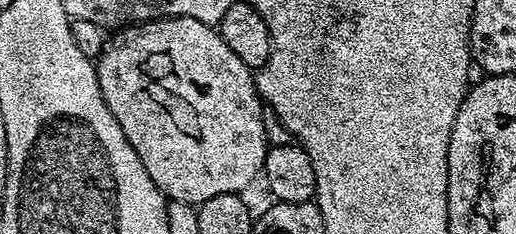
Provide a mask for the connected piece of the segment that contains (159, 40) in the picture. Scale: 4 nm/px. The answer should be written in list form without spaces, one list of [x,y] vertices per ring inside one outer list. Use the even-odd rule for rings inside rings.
[[[164,18],[149,21],[139,28],[125,29],[116,36],[117,38],[113,42],[111,39],[110,44],[105,45],[104,54],[95,63],[100,91],[106,100],[106,108],[110,108],[110,112],[114,116],[114,120],[118,120],[122,132],[126,132],[126,140],[130,140],[130,148],[134,148],[134,152],[138,152],[138,160],[142,160],[142,168],[146,168],[146,172],[150,172],[150,180],[154,180],[154,184],[163,192],[165,199],[199,207],[201,203],[216,196],[240,194],[255,178],[261,177],[264,161],[270,149],[266,140],[266,128],[262,124],[262,112],[266,106],[256,90],[253,71],[249,70],[246,64],[242,64],[242,60],[238,60],[238,56],[234,56],[234,52],[230,52],[228,45],[220,39],[219,33],[213,27],[193,18]]]

